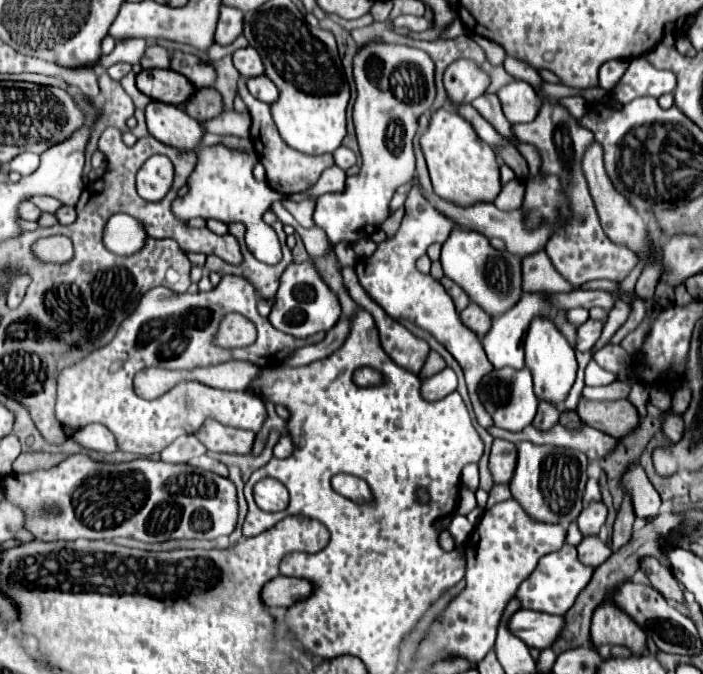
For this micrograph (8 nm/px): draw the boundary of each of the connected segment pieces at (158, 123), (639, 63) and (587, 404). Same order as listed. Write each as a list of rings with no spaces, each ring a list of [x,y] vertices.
[[[151,101],[145,109],[145,119],[149,133],[161,143],[181,151],[199,153],[205,127],[201,121],[189,117],[183,107]]]
[[[637,57],[631,59],[629,69],[621,77],[619,85],[613,89],[613,97],[619,103],[629,103],[641,95],[661,97],[663,93],[673,93],[675,85],[677,85],[677,77],[671,71],[655,69],[649,61]]]
[[[581,397],[577,413],[581,421],[597,427],[599,431],[621,439],[639,427],[639,413],[629,401],[585,401]]]

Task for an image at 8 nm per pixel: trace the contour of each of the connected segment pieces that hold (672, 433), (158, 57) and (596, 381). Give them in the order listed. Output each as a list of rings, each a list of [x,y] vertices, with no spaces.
[[[667,415],[665,421],[663,421],[663,431],[665,435],[673,441],[673,443],[679,443],[683,433],[685,433],[685,425],[683,425],[683,419],[679,415]]]
[[[151,45],[141,59],[143,69],[169,69],[171,67],[171,53],[161,45]]]
[[[591,361],[585,369],[585,385],[587,387],[599,387],[599,385],[609,385],[617,381],[617,375],[611,371],[605,371],[603,367],[599,367],[595,361]]]

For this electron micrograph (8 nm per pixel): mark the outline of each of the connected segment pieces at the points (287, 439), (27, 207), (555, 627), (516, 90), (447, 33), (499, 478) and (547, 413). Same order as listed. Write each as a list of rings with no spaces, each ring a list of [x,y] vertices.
[[[281,435],[279,443],[277,443],[275,449],[273,449],[275,457],[289,457],[293,451],[295,451],[295,443],[293,443],[291,435]]]
[[[25,201],[25,205],[21,205],[21,209],[19,209],[19,215],[21,215],[25,221],[39,221],[41,211],[37,209],[37,205]]]
[[[521,609],[507,621],[507,627],[525,645],[535,649],[547,649],[557,639],[563,627],[563,617]]]
[[[511,81],[497,91],[497,97],[509,123],[529,123],[541,107],[541,97],[525,81]]]
[[[457,17],[452,24],[450,24],[442,33],[440,38],[442,39],[452,39],[463,35],[465,33],[465,27],[459,17]]]
[[[495,439],[489,457],[489,469],[495,483],[509,483],[517,463],[517,447],[511,441]]]
[[[541,401],[539,411],[533,419],[533,425],[537,425],[539,429],[549,429],[549,425],[555,425],[559,421],[559,415],[561,415],[561,411],[557,405],[553,405],[549,401]]]

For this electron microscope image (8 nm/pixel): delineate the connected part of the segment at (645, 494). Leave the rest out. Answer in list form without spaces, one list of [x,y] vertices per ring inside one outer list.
[[[639,465],[629,467],[629,471],[623,475],[623,487],[627,491],[631,491],[633,497],[633,509],[635,515],[651,521],[653,517],[659,515],[659,507],[661,507],[661,497],[655,491],[655,487],[649,483],[645,471]]]

